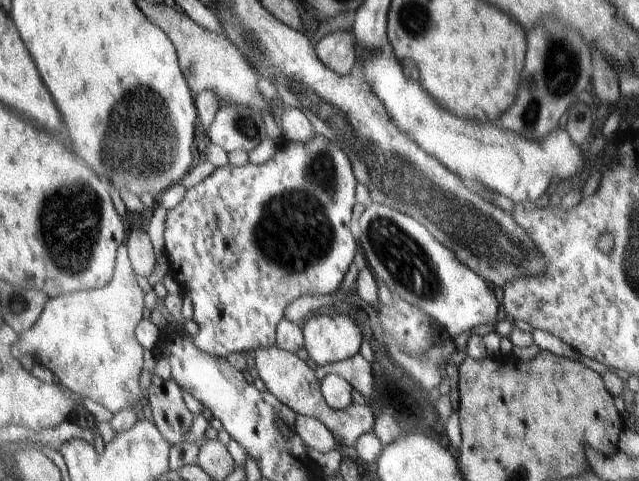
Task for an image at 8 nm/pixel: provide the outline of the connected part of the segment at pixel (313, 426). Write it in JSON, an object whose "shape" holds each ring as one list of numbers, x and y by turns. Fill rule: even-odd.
{"shape":[[297,414,292,430,301,437,301,441,306,447,311,447,315,451,329,453,340,448,339,444,335,441,335,437,331,435,331,431,319,419,314,417]]}

